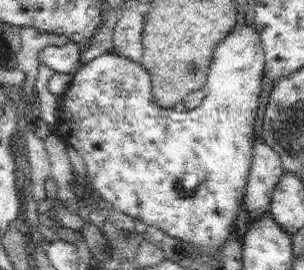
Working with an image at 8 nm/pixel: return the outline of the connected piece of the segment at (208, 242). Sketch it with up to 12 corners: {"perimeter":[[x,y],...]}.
{"perimeter":[[253,24],[197,108],[110,51],[56,102],[103,201],[205,251],[237,227],[262,111]]}

